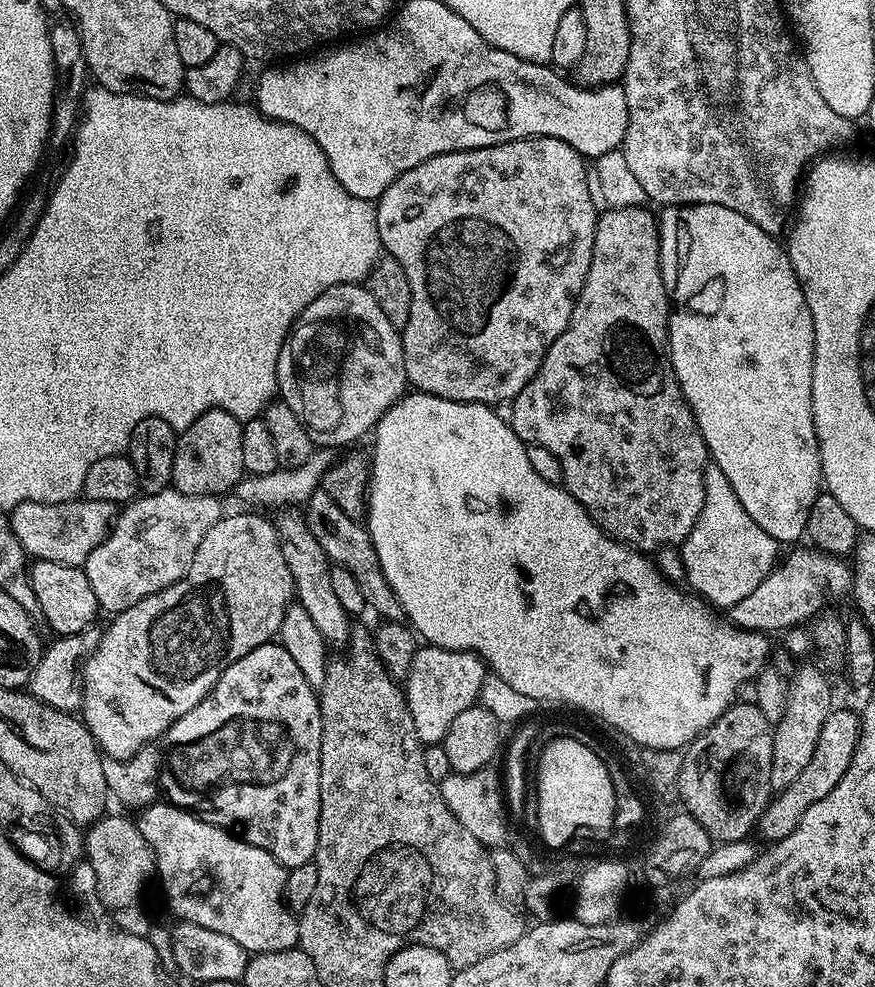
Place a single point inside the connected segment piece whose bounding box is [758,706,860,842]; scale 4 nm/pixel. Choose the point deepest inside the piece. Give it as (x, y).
(834, 751)

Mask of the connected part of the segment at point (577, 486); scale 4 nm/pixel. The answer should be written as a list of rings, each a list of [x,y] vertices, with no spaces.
[[[644,206],[608,208],[597,215],[590,270],[586,274],[586,282],[580,295],[576,298],[570,322],[564,333],[550,346],[550,350],[546,350],[546,358],[542,358],[542,366],[534,374],[534,378],[516,395],[516,399],[511,401],[510,423],[525,445],[546,446],[546,450],[550,450],[550,454],[554,454],[558,462],[562,462],[563,487],[567,488],[568,493],[592,515],[592,521],[602,531],[616,540],[621,540],[628,547],[635,548],[637,552],[652,554],[668,545],[683,544],[690,530],[694,530],[694,522],[698,522],[698,514],[702,514],[706,498],[704,471],[710,466],[710,457],[706,442],[702,438],[702,430],[682,394],[680,383],[668,357],[670,301],[660,269],[660,226],[657,217],[651,216],[646,209]]]

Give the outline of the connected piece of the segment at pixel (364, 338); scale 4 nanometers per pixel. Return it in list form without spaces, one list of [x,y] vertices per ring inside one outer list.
[[[363,283],[339,284],[327,288],[296,319],[278,354],[276,387],[279,399],[308,429],[313,445],[333,450],[339,444],[352,446],[355,440],[371,433],[382,414],[405,395],[409,387],[404,365],[404,342],[401,333],[390,324],[382,309]]]

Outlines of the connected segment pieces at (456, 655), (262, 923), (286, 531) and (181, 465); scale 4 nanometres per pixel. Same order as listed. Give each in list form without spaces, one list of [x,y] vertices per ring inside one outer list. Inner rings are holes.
[[[417,647],[414,662],[403,685],[408,698],[410,718],[420,743],[438,744],[446,738],[446,730],[462,710],[473,707],[480,699],[486,665],[474,652],[455,652],[449,648]],[[408,683],[408,684],[407,684]]]
[[[171,802],[150,804],[147,808],[139,809],[137,816],[140,817],[135,817],[136,829],[142,838],[146,838],[156,856],[155,875],[158,884],[160,880],[164,887],[168,908],[177,916],[177,921],[206,926],[206,930],[218,930],[218,934],[234,938],[234,942],[238,942],[238,946],[245,948],[249,954],[290,950],[299,945],[298,920],[284,899],[288,872],[269,852],[258,846],[250,846],[225,828],[214,826]]]
[[[296,510],[285,512],[288,513],[278,520],[278,529],[282,554],[285,555],[290,574],[293,575],[295,599],[306,610],[306,614],[310,614],[310,619],[314,621],[314,626],[318,626],[318,634],[322,634],[325,644],[329,646],[347,645],[350,635],[350,617],[346,610],[342,610],[342,605],[334,595],[334,586],[330,582],[328,573],[330,567],[328,556],[322,550],[322,546],[318,546],[314,534],[310,534],[303,515]]]
[[[212,408],[202,413],[185,432],[177,435],[171,483],[176,491],[220,496],[224,492],[231,493],[245,476],[242,424],[234,418],[234,414],[226,414],[226,410],[221,408]]]

